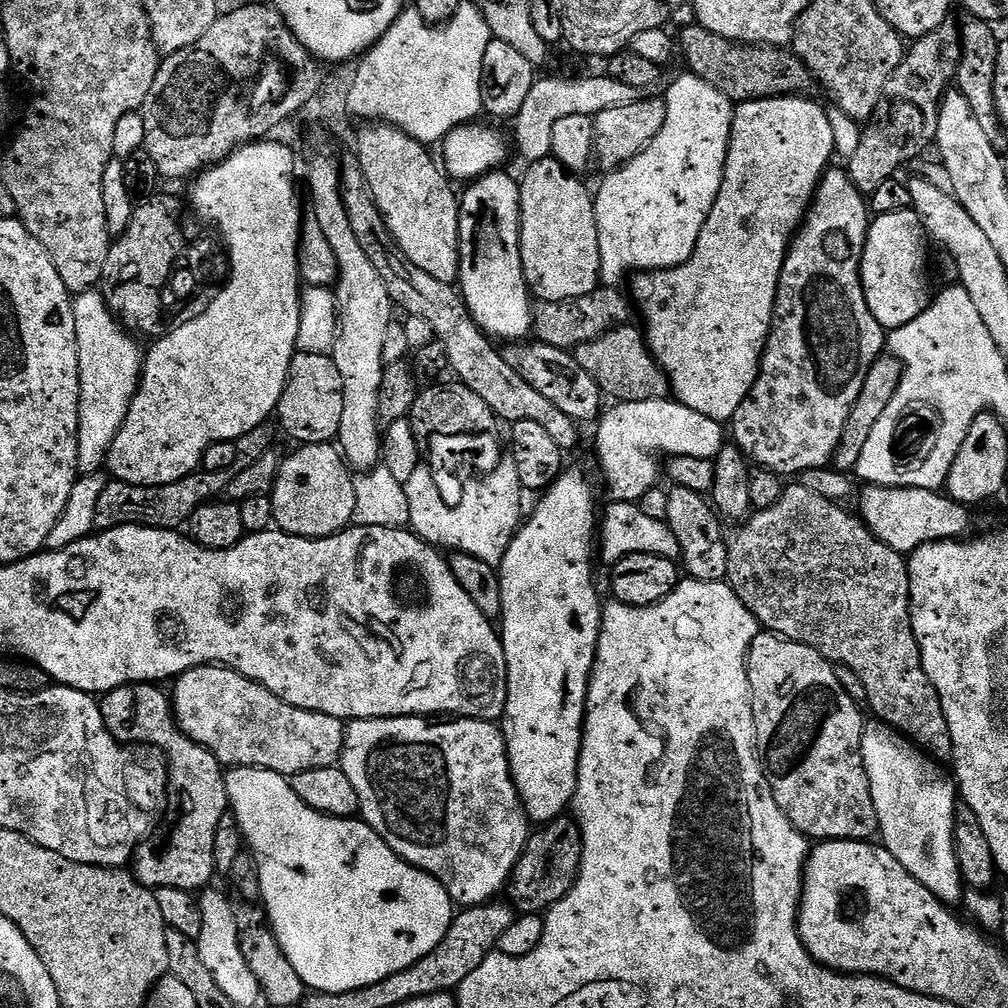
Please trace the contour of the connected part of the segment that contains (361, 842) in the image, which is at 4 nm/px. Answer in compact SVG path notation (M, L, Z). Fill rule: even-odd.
M234 768L225 775L224 781L228 791L231 815L235 816L242 830L247 851L251 852L257 862L258 878L261 884L259 899L262 901L264 911L268 913L268 923L272 925L286 958L290 958L290 966L298 970L302 982L313 993L349 992L358 990L362 986L374 986L374 982L382 982L390 978L390 974L398 974L398 970L406 970L414 966L414 962L426 958L426 954L430 954L430 950L434 950L434 946L442 942L446 930L452 925L454 915L454 905L450 894L430 874L418 870L413 864L403 860L370 825L364 823L363 819L323 816L310 810L310 806L306 806L306 802L302 802L302 798L294 794L291 779L270 770Z

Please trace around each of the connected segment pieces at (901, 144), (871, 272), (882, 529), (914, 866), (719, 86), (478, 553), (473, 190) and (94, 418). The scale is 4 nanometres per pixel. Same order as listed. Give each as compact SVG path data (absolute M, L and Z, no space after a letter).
M952 20L942 26L929 29L923 33L912 46L907 49L904 60L898 70L883 86L878 106L872 112L871 121L867 123L864 137L856 144L852 157L846 163L846 171L850 182L859 192L870 194L888 180L893 179L904 164L916 159L927 147L930 148L937 134L937 114L940 111L940 102L945 92L955 81L957 64L960 61L960 34L959 25Z
M913 210L876 216L868 225L868 237L860 263L860 281L866 294L870 314L885 330L906 326L930 303L928 294L929 237Z
M869 484L863 490L860 519L883 544L901 554L911 554L939 540L959 540L971 533L971 511L947 494L930 488L883 488L877 484Z
M869 719L862 734L862 758L864 769L870 782L870 794L874 802L874 810L880 823L879 839L885 848L902 862L902 866L930 894L934 894L943 904L956 906L961 903L966 891L960 878L958 862L954 854L954 818L958 807L958 788L953 777L943 772L941 765L917 748L907 736L885 724L883 720Z
M695 26L681 28L678 48L684 51L687 71L705 80L714 90L733 102L765 100L775 96L798 96L814 88L808 67L787 47L773 48L763 44L736 44L710 30Z
M511 458L501 459L494 471L476 478L473 484L472 481L465 483L460 504L453 508L442 502L442 494L438 494L431 467L416 468L414 474L410 474L410 482L404 484L404 489L406 502L410 502L408 523L411 531L441 550L474 554L474 558L482 558L482 562L499 566L510 542L516 536L516 529L522 523L522 489L518 478L518 466L514 466Z
M497 170L488 172L479 179L471 181L468 188L459 197L460 201L460 279L458 281L458 291L464 298L464 304L468 307L468 313L472 316L472 321L482 329L484 335L496 342L520 342L525 339L524 335L532 332L532 309L534 307L533 297L528 290L528 283L522 270L522 258L520 257L520 186L517 177L507 176L506 171Z
M99 291L79 293L72 301L72 309L74 310L74 330L78 338L78 370L80 371L80 421L78 422L78 462L80 463L81 473L99 472L108 463L108 451L114 442L114 438L119 434L121 426L124 424L126 414L132 409L132 400L136 396L137 390L140 389L140 377L142 375L142 348L136 345L137 337L129 334L124 325L116 319L116 315L108 308L103 295Z

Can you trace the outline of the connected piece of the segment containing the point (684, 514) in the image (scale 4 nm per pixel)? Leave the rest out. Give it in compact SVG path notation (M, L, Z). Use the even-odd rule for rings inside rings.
M675 486L667 489L670 503L666 509L666 523L674 530L680 547L679 563L691 579L702 582L727 581L728 578L728 542L726 528L709 497L703 492L686 490Z

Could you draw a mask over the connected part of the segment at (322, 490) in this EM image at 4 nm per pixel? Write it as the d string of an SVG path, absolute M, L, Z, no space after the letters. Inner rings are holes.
M329 442L305 444L295 450L281 463L280 475L270 493L275 527L311 540L343 532L352 524L356 482L339 447Z

